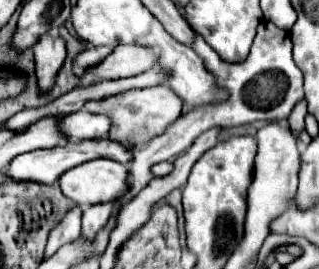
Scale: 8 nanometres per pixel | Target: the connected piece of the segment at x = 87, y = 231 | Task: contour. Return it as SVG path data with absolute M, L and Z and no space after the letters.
M97 203L91 205L83 211L83 229L81 233L85 237L93 237L99 231L99 225L103 225L103 221L107 221L107 217L111 215L113 205L111 203Z

